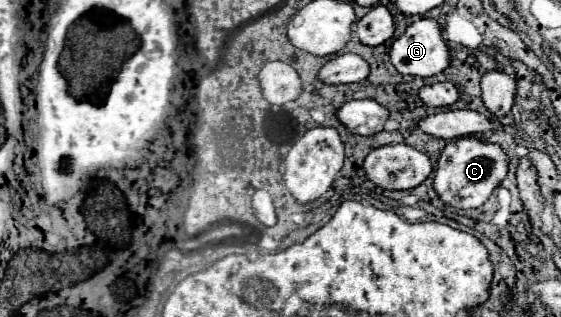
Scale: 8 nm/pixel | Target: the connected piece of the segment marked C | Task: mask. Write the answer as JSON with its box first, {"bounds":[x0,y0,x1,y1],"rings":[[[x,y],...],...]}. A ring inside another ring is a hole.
{"bounds":[434,136,508,208],"rings":[[[466,136],[450,142],[442,150],[442,156],[438,160],[438,168],[434,174],[434,190],[442,202],[454,208],[478,208],[488,200],[494,188],[500,186],[506,174],[508,174],[508,156],[500,144]]]}

